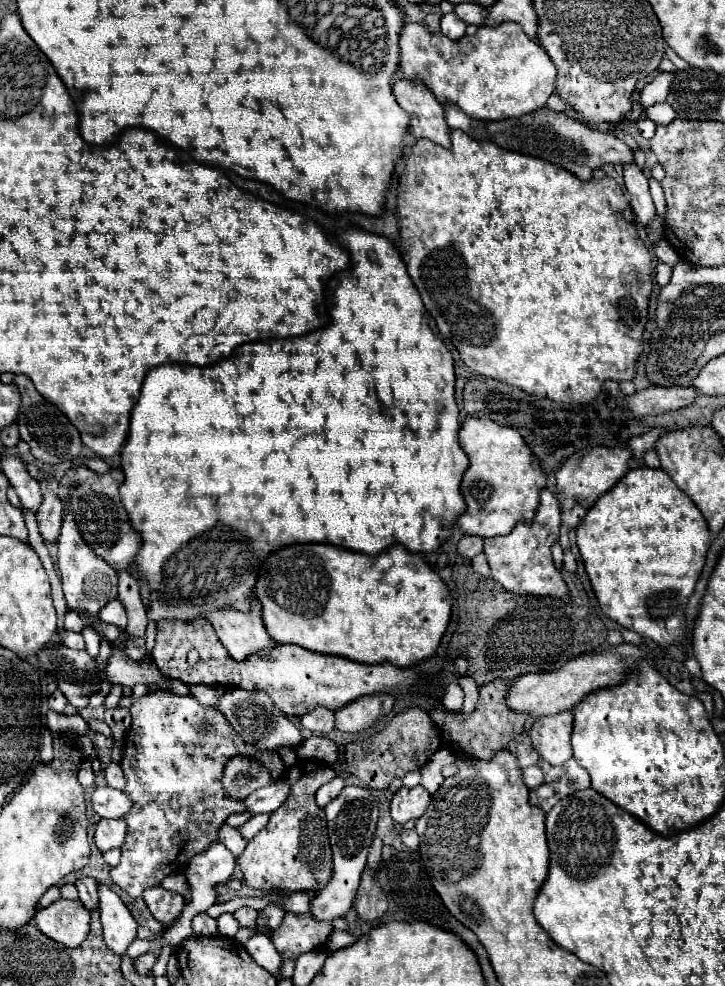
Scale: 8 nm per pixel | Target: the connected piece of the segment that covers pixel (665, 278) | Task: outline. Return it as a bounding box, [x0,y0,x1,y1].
[655,262,673,288]

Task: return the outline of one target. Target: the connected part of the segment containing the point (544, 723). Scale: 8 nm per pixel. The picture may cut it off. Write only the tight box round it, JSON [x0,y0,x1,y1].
[529,710,573,766]

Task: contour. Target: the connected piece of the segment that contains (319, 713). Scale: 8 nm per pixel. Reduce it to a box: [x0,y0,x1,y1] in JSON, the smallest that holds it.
[301,708,335,734]

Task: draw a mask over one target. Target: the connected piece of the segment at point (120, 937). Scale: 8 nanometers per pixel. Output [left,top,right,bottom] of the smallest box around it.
[99,884,137,956]

